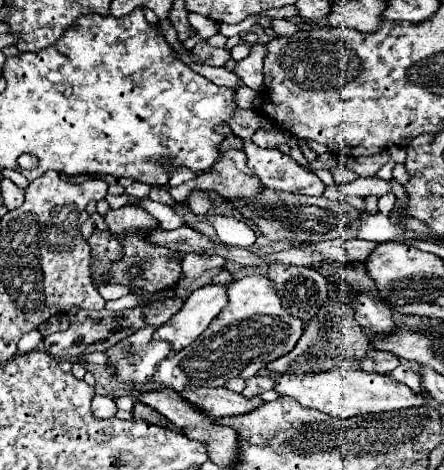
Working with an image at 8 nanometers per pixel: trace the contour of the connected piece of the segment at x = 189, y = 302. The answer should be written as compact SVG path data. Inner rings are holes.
M231 282L225 284L205 284L197 290L191 292L191 298L185 300L183 308L163 326L159 326L159 332L155 332L155 336L159 336L159 340L171 340L171 344L175 344L175 352L179 352L181 348L189 346L193 340L197 340L197 336L209 326L209 322L227 306L227 288Z

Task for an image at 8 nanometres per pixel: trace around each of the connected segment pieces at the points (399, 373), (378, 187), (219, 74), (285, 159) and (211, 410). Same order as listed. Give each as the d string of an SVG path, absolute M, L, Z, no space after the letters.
M401 364L399 368L395 368L393 372L389 372L387 376L391 376L393 380L397 380L397 382L403 382L403 384L407 384L413 392L423 392L421 390L421 376L409 366L409 364Z
M377 176L371 178L357 178L339 188L345 196L385 196L391 192L391 180L381 180Z
M177 54L185 64L189 64L195 72L199 72L201 76L209 78L211 82L215 82L217 86L229 86L229 88L243 88L245 82L235 74L229 72L225 68L213 68L213 66L205 66L205 64L195 64L187 54Z
M245 142L245 154L249 168L259 176L265 188L307 196L319 196L325 190L325 184L311 170L299 166L291 156L279 150L267 150L253 142Z
M187 388L187 392L183 392L183 398L215 418L247 414L263 404L259 396L245 398L243 394L231 392L227 388Z

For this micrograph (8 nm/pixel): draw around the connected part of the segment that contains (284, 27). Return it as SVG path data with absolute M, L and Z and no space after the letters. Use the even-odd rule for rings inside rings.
M273 20L271 28L277 36L295 36L295 32L299 32L299 26L289 20Z

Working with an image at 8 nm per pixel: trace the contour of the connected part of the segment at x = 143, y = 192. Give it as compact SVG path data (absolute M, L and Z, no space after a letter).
M133 182L131 186L125 188L125 192L131 194L131 196L135 196L135 198L145 198L145 196L149 196L151 186L149 184L143 184L143 182Z

